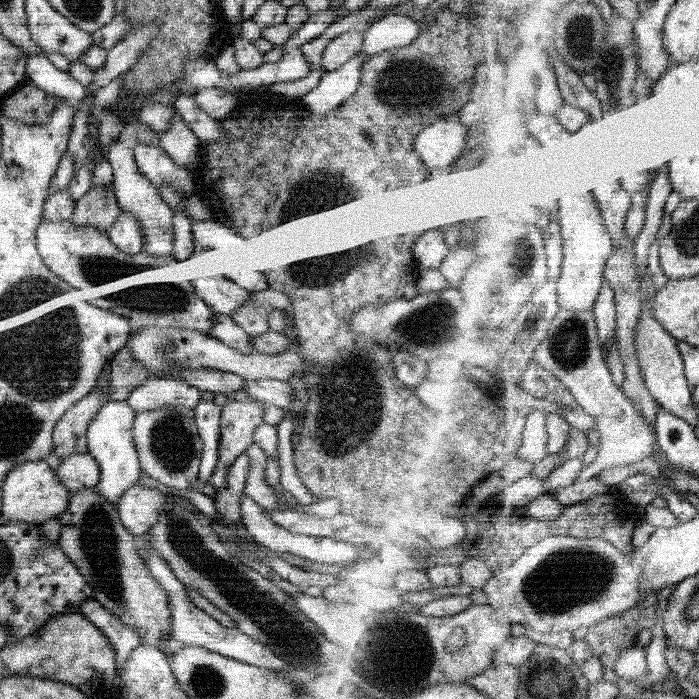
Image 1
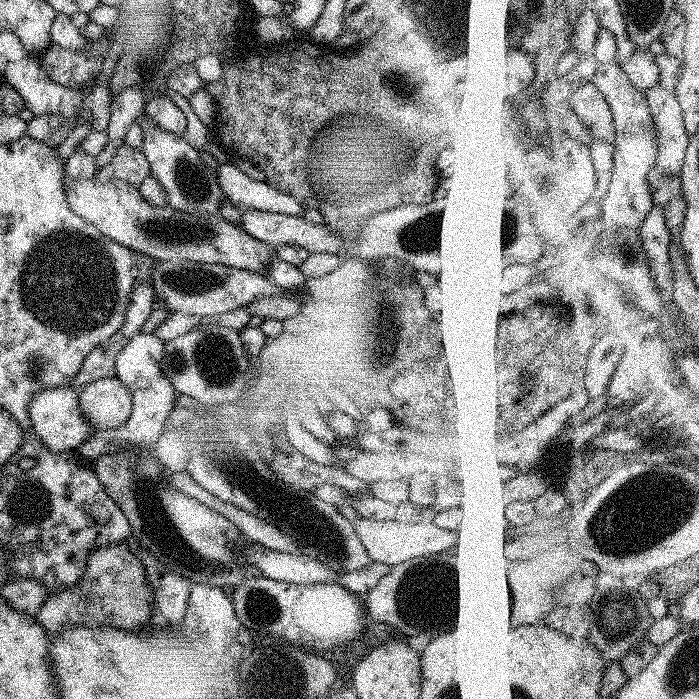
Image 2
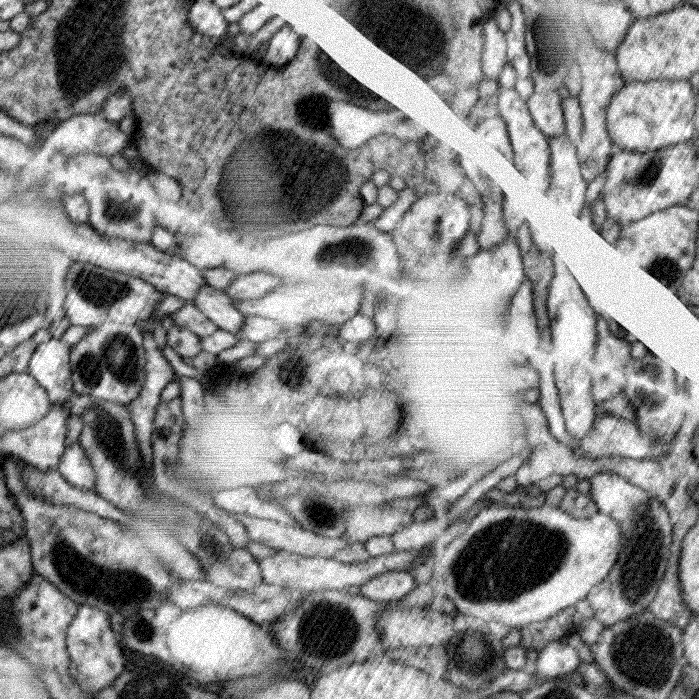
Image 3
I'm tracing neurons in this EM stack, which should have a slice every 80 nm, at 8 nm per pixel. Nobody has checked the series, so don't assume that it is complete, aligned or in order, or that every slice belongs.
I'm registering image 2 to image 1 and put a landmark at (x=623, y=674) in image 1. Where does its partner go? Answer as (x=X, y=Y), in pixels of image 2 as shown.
(x=692, y=609)

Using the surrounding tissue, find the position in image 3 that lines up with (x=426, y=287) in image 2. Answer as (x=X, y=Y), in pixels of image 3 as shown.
(x=358, y=311)

